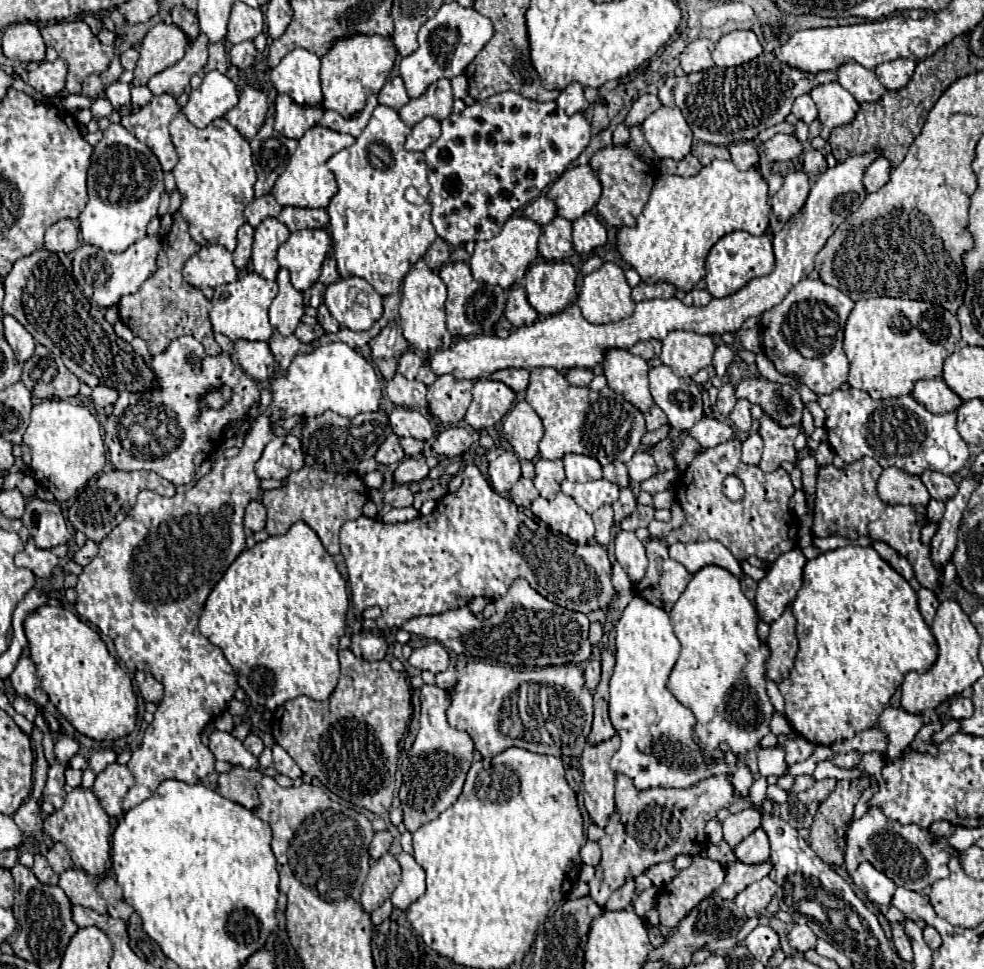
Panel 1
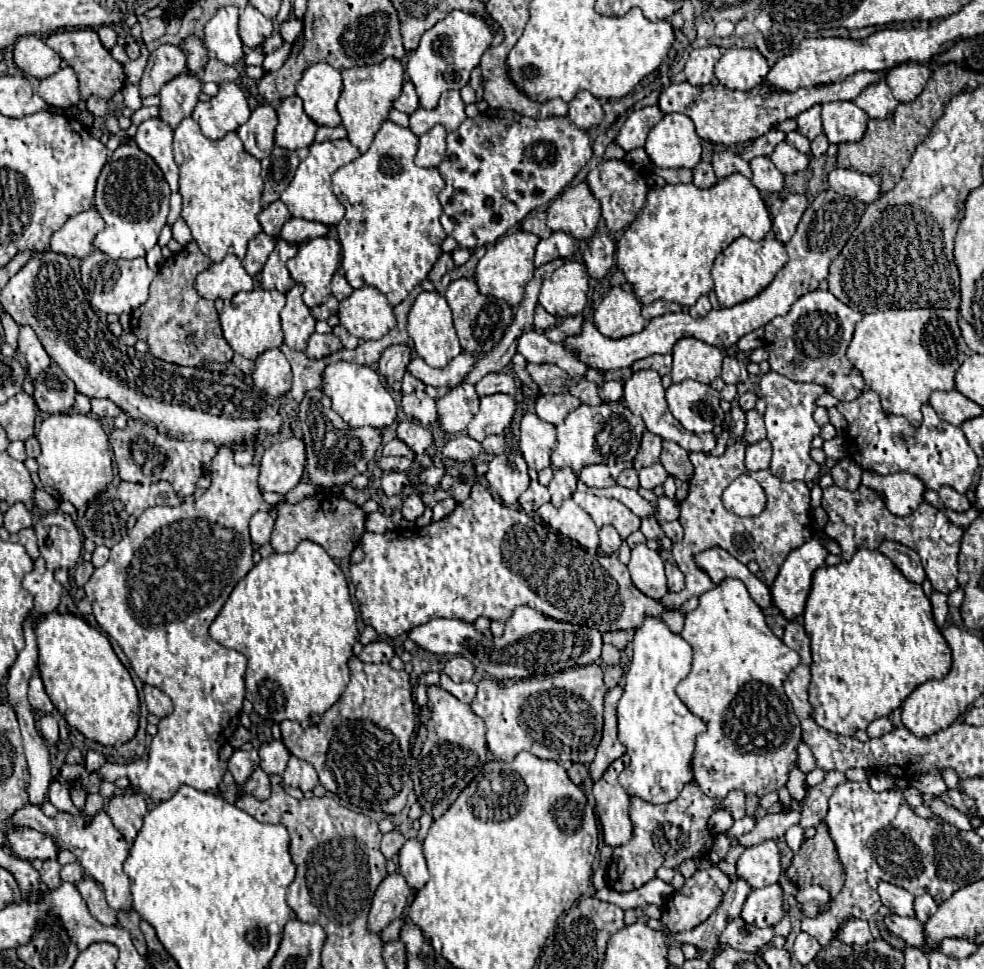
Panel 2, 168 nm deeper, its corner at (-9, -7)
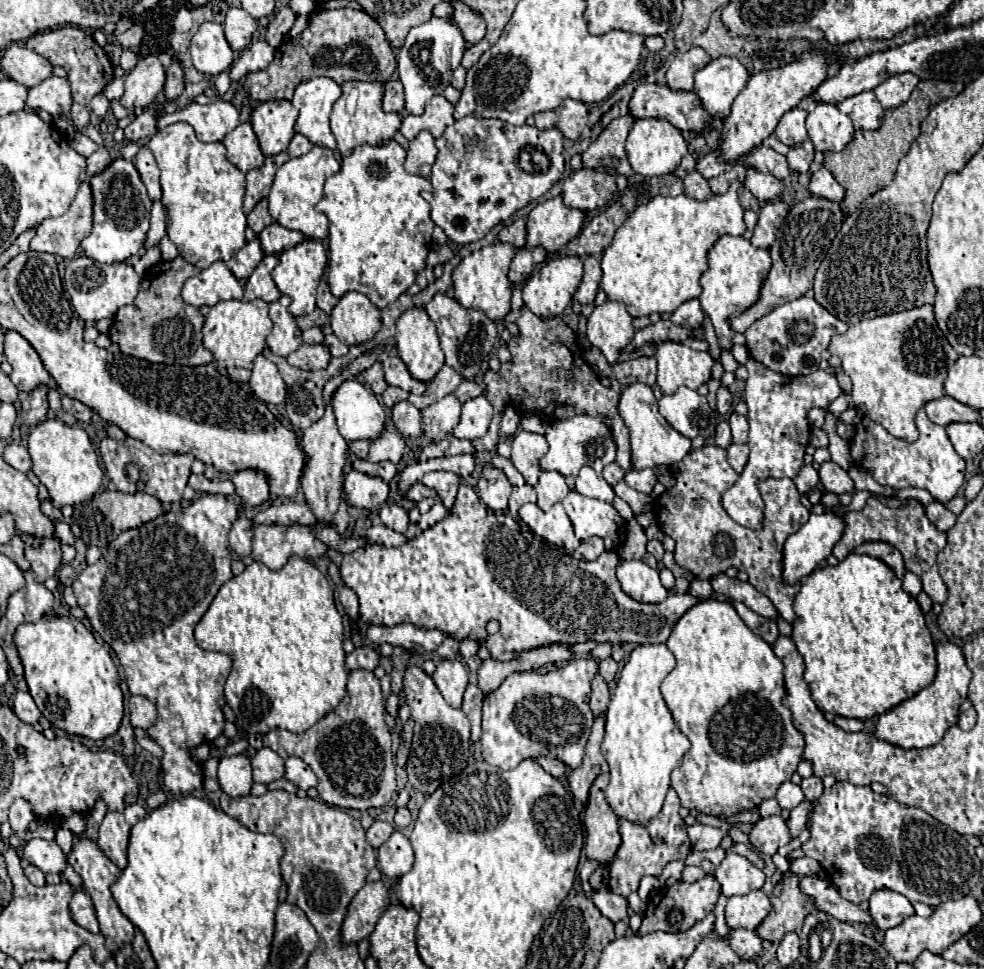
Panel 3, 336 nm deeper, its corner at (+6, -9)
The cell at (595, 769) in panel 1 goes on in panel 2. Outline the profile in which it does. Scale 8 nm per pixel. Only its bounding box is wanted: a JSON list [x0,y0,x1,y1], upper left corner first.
[593,754,631,846]

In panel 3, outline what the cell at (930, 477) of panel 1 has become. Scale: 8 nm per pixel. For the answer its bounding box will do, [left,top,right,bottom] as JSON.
[926,500,956,530]

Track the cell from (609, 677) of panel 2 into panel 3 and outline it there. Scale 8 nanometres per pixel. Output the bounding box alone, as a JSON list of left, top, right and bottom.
[598,658,618,682]

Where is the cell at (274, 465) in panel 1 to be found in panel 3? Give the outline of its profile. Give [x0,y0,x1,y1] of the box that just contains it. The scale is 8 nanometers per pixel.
[232,468,270,508]

